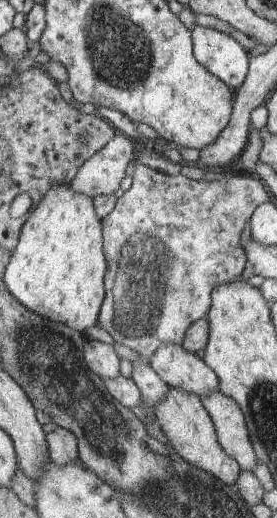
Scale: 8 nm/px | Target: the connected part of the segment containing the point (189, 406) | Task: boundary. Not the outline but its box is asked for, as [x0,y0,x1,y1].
[154,386,242,486]

